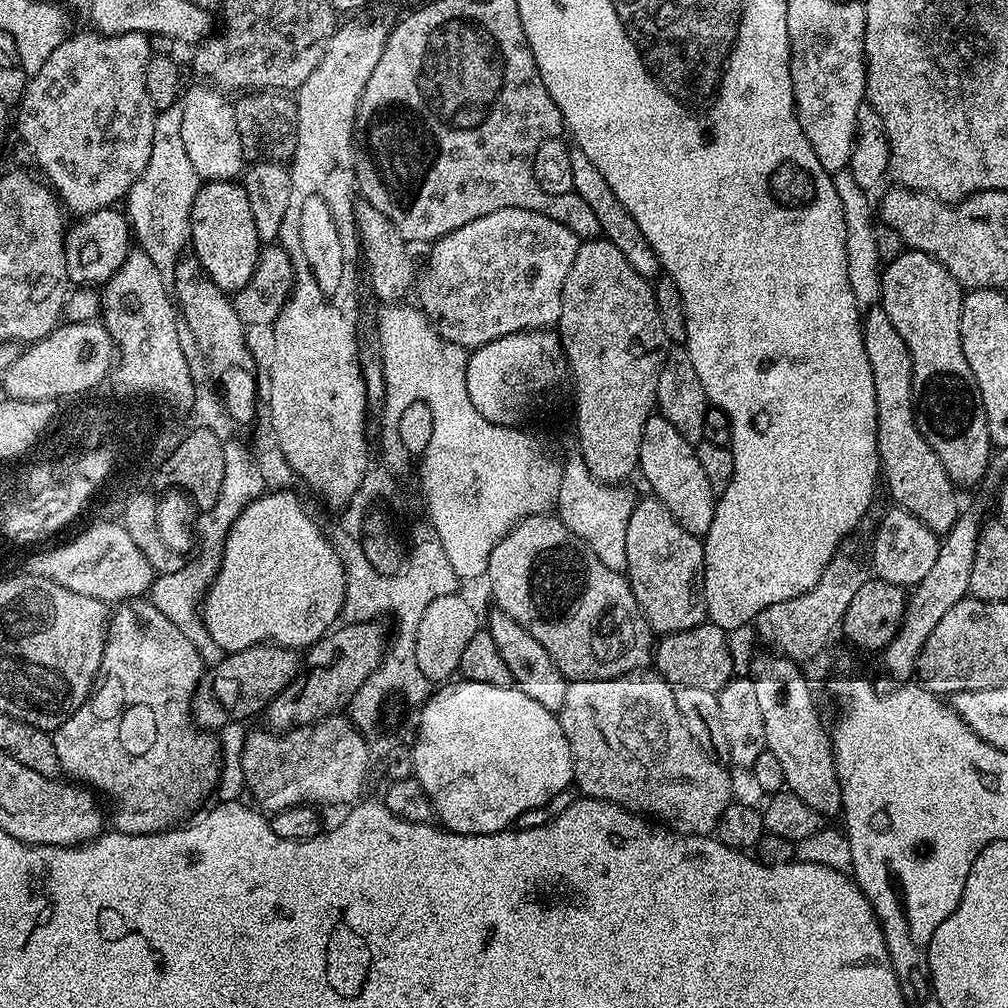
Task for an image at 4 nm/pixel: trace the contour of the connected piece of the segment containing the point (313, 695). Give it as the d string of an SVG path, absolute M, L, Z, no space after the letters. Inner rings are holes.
M376 622L345 623L344 628L340 628L341 626L333 627L328 635L307 649L303 653L302 663L299 665L296 677L269 702L266 709L267 727L283 734L290 728L301 728L303 724L317 724L319 720L324 720L328 716L335 716L341 710L347 709L354 698L354 694L358 694L362 682L366 682L366 678L370 678L372 671L380 667L380 661L384 659L386 636L384 640L384 632L378 625L379 623Z

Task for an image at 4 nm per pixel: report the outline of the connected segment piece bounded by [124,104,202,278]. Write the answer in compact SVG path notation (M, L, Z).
M180 104L172 105L166 110L157 113L150 160L139 176L138 182L128 192L124 206L139 251L150 258L150 262L153 262L154 266L158 267L160 275L165 278L175 275L176 264L182 258L191 241L189 214L201 183L194 166L190 163L190 158L187 157L186 146L183 145L182 108Z

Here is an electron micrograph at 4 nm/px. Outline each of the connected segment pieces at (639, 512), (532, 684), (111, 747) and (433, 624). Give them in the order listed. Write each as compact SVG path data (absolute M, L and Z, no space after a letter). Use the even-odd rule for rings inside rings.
M648 494L646 498L637 499L636 508L630 514L630 522L626 526L626 575L628 585L634 594L634 598L638 602L638 606L642 610L642 614L646 618L646 622L656 634L667 634L669 632L685 632L691 628L705 623L706 613L704 610L704 545L701 537L690 534L679 522L674 518L674 514L670 514L670 510L666 510L666 506L655 496Z
M499 610L487 613L486 631L490 638L494 638L498 654L502 654L502 662L506 662L506 670L510 670L513 685L520 688L522 694L526 694L526 698L534 698L538 706L546 706L546 710L559 713L562 702L566 702L566 690L570 681L567 676L560 673L558 666L554 666L550 654L542 650L542 642L538 642L538 638L534 638L530 630L518 626L518 622L510 618L510 614Z
M137 598L135 600L125 600L115 605L108 622L108 637L104 640L104 653L102 654L100 670L103 680L105 679L104 685L102 685L102 680L99 687L91 693L90 698L85 700L84 705L73 712L71 716L61 719L59 728L51 733L56 753L60 759L61 769L65 773L69 772L73 776L71 777L73 781L79 782L92 790L97 788L98 791L105 792L112 799L110 820L111 823L112 820L116 823L113 824L115 831L123 832L125 836L146 836L175 828L193 815L191 812L215 790L216 783L220 780L220 748L216 745L215 738L212 737L215 735L197 728L195 723L190 722L192 696L200 685L200 678L206 671L206 665L200 659L194 642L190 642L190 638L186 638L186 634L182 634L182 630L178 630L178 626L174 626L174 622L170 622L170 618L166 618L166 614L162 614L162 610L158 610L158 606L154 606L151 599ZM116 696L122 703L128 704L128 709L124 713L116 712Z
M464 594L434 598L434 602L426 606L426 614L422 614L422 622L418 622L418 634L414 646L418 670L426 674L429 682L451 681L459 673L462 653L466 651L466 645L470 642L470 638L474 638L476 632L481 631L481 628L481 617L470 608Z

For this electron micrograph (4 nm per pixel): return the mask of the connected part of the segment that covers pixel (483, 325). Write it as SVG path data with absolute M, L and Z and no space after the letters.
M525 208L494 210L494 214L458 226L431 245L432 253L418 276L419 307L442 339L469 350L481 348L506 334L551 329L559 321L562 286L581 243L581 237L546 214Z

